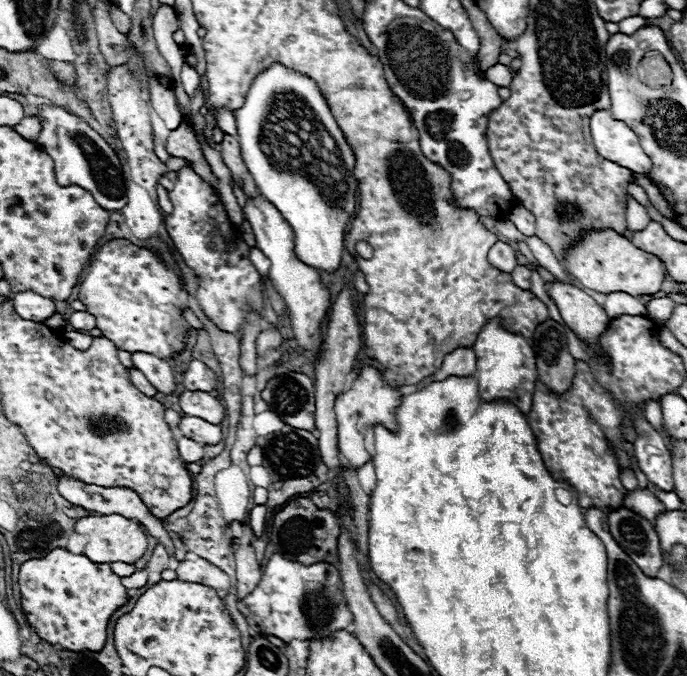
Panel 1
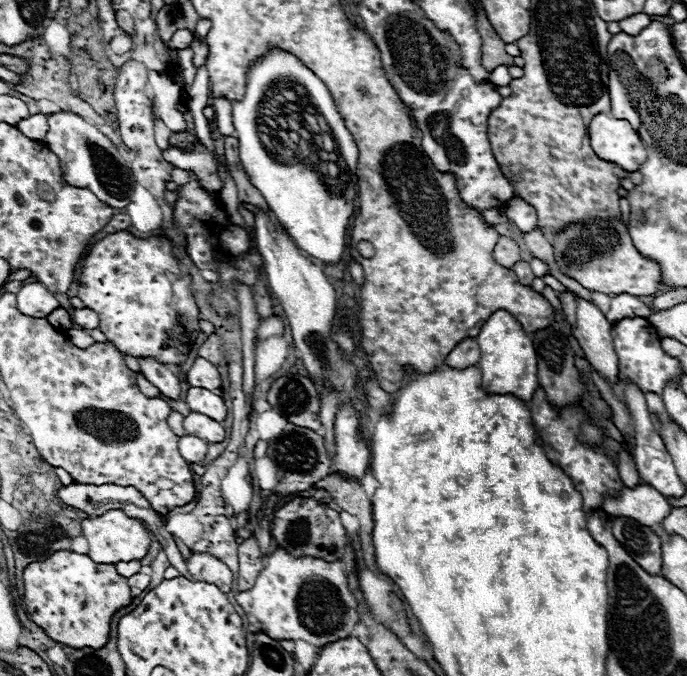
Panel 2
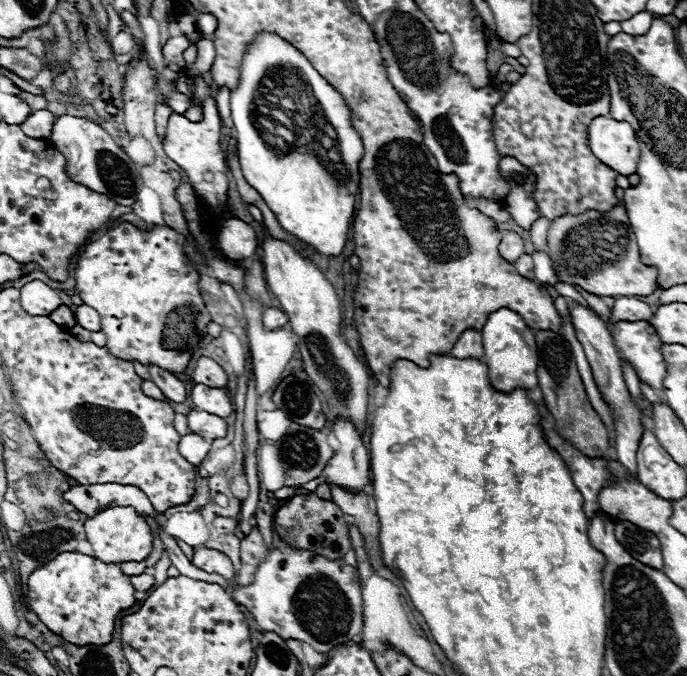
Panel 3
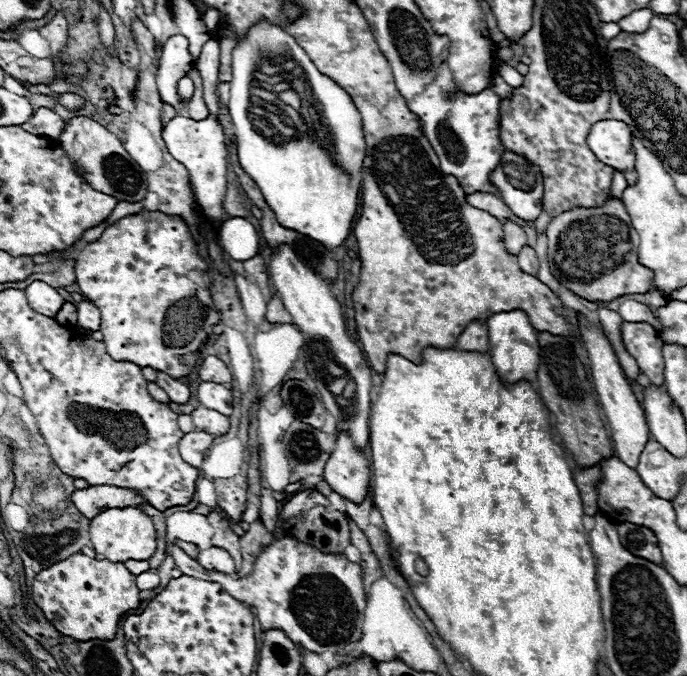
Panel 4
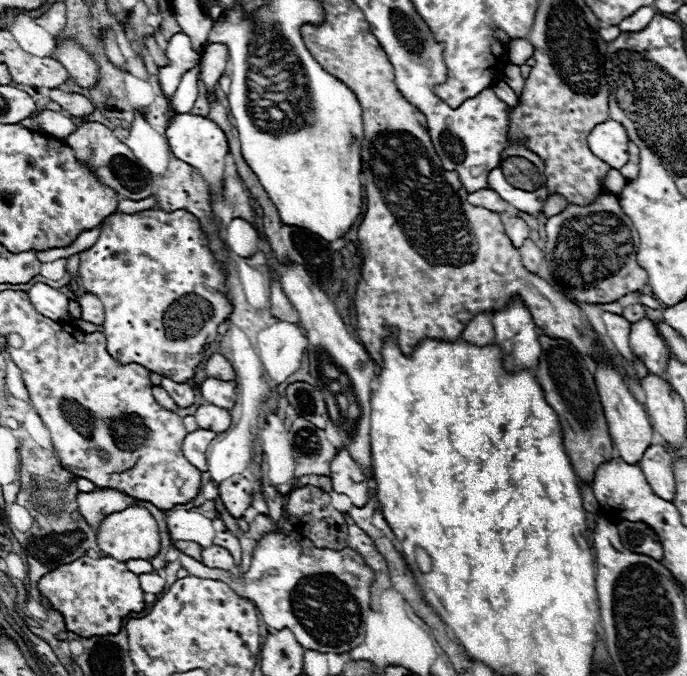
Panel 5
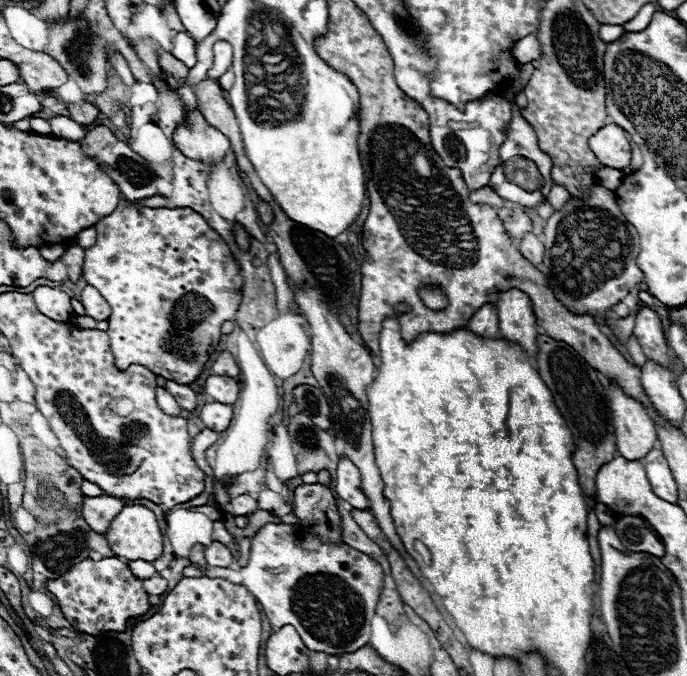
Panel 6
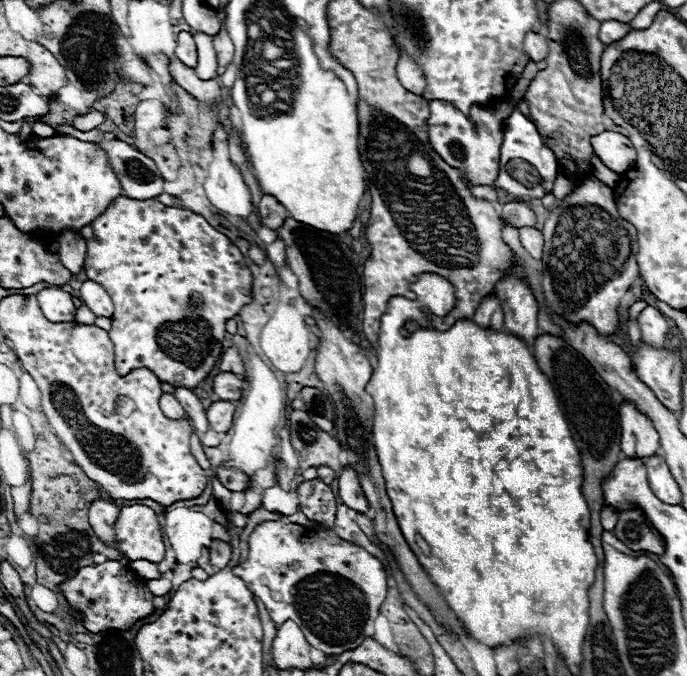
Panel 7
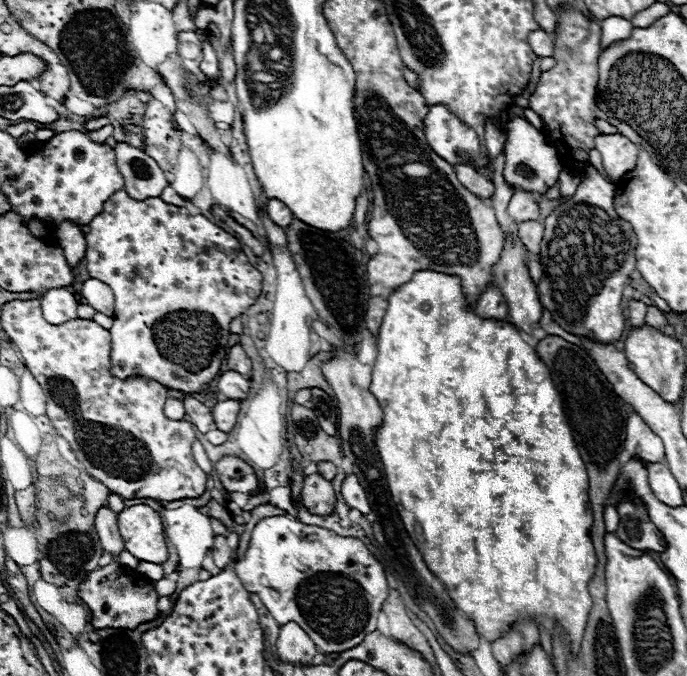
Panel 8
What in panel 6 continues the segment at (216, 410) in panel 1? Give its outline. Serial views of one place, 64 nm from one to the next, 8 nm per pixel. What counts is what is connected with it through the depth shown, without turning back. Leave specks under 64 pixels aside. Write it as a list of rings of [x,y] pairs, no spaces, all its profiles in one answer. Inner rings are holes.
[[[208,376],[204,384],[204,392],[220,404],[234,404],[240,392],[240,382],[228,376]]]

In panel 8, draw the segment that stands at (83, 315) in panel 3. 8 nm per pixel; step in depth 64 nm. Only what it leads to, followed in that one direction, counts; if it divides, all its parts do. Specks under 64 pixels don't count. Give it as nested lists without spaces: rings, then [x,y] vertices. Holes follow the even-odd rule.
[[[90,278],[82,284],[82,298],[86,298],[86,304],[90,304],[96,312],[102,312],[106,316],[114,316],[114,294],[112,290],[96,280],[96,278]]]

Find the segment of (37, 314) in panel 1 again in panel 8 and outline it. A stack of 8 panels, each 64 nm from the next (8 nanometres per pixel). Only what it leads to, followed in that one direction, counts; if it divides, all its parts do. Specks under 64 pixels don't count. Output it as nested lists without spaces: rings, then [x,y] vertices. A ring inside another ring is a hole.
[[[52,288],[40,298],[40,306],[42,306],[44,318],[50,324],[64,324],[76,318],[78,302],[74,294],[68,292],[66,288]]]

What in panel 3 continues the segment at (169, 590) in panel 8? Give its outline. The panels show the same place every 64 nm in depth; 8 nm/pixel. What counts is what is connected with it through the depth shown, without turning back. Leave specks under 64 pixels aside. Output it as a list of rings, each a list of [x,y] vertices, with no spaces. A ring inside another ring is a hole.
[[[138,574],[138,576],[132,576],[130,578],[132,580],[132,586],[136,588],[136,590],[150,590],[152,586],[154,586],[154,576],[152,574]]]

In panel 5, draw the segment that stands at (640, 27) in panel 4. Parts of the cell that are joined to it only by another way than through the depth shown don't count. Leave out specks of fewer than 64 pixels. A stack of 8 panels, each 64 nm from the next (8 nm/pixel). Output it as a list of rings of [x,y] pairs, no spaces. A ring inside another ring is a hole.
[[[644,6],[644,8],[636,10],[632,16],[624,18],[618,26],[620,26],[622,32],[640,32],[640,30],[644,30],[650,24],[654,14],[656,14],[656,10],[652,6]]]

